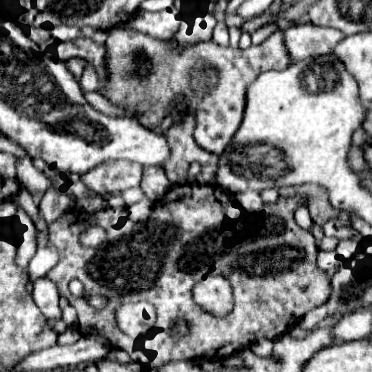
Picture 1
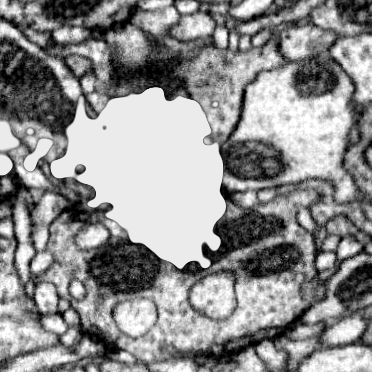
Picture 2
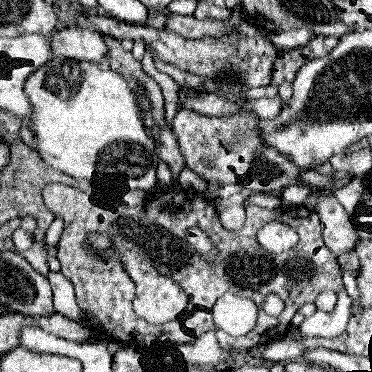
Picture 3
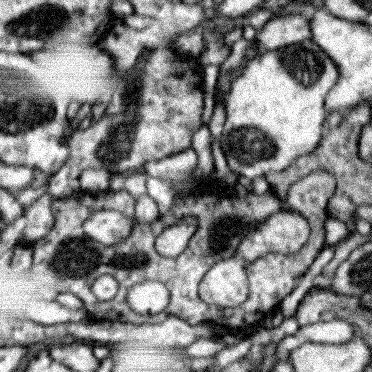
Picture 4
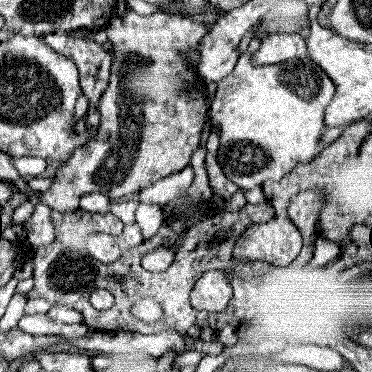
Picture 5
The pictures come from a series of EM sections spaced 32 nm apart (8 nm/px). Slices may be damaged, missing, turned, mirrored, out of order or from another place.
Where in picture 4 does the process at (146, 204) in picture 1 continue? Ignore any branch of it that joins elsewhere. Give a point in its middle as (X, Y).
(147, 210)

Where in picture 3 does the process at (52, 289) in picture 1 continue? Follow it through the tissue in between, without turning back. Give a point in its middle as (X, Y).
(326, 300)

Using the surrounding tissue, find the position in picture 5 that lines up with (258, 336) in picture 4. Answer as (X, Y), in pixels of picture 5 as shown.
(239, 347)

